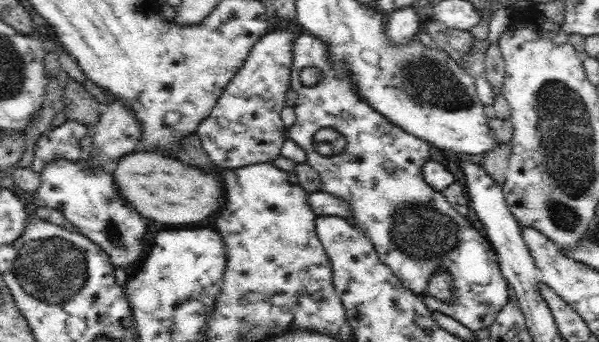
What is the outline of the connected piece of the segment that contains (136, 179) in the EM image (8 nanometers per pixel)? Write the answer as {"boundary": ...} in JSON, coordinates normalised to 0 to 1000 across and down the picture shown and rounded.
{"boundary":[[[230,433],[199,459],[184,494],[205,585],[239,637],[252,635],[257,646],[285,658],[332,652],[356,635],[369,611],[372,547],[366,518],[356,506],[339,506],[329,488],[306,482],[295,465],[269,453],[269,444],[245,447],[245,439]]]}

